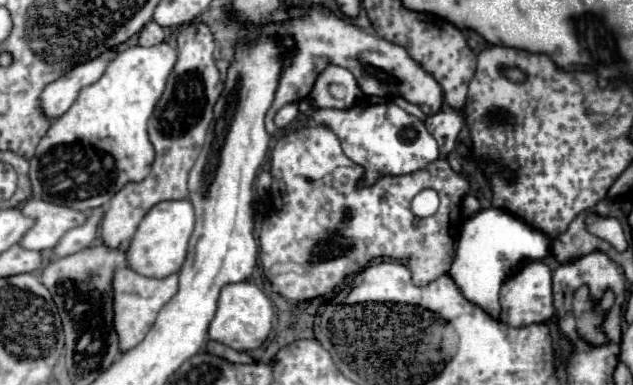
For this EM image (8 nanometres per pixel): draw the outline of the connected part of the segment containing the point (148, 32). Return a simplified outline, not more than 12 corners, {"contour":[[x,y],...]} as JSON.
{"contour":[[155,21],[141,29],[137,43],[143,47],[165,41],[165,29]]}

